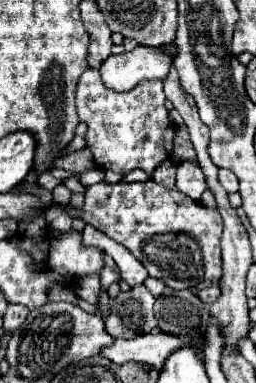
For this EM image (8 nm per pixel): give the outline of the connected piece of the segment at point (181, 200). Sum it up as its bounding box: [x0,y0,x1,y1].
[79,180,223,290]

